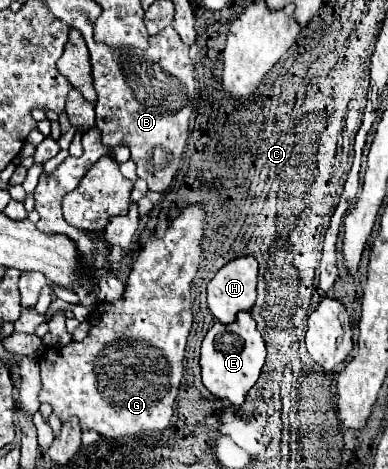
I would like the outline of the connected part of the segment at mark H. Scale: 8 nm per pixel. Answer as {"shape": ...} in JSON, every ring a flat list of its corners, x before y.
{"shape":[[252,256,224,264,208,282,208,308,222,324,234,322,240,310,250,310,256,302,258,262]]}

